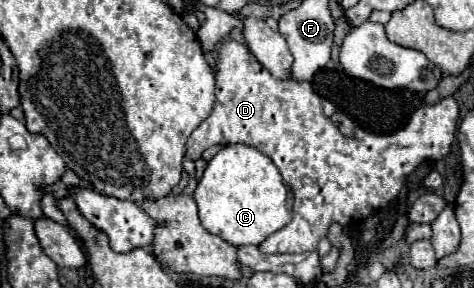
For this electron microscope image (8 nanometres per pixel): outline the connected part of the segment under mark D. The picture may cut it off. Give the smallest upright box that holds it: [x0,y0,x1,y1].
[186,41,458,253]

